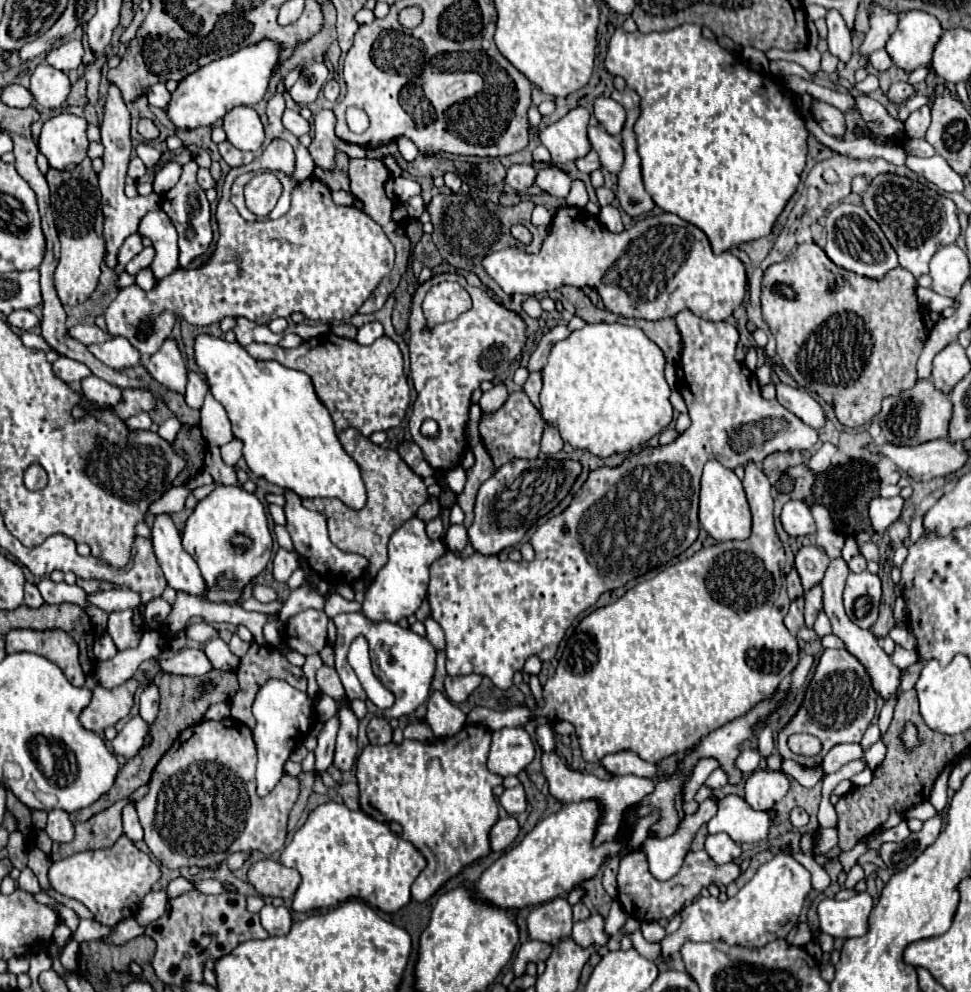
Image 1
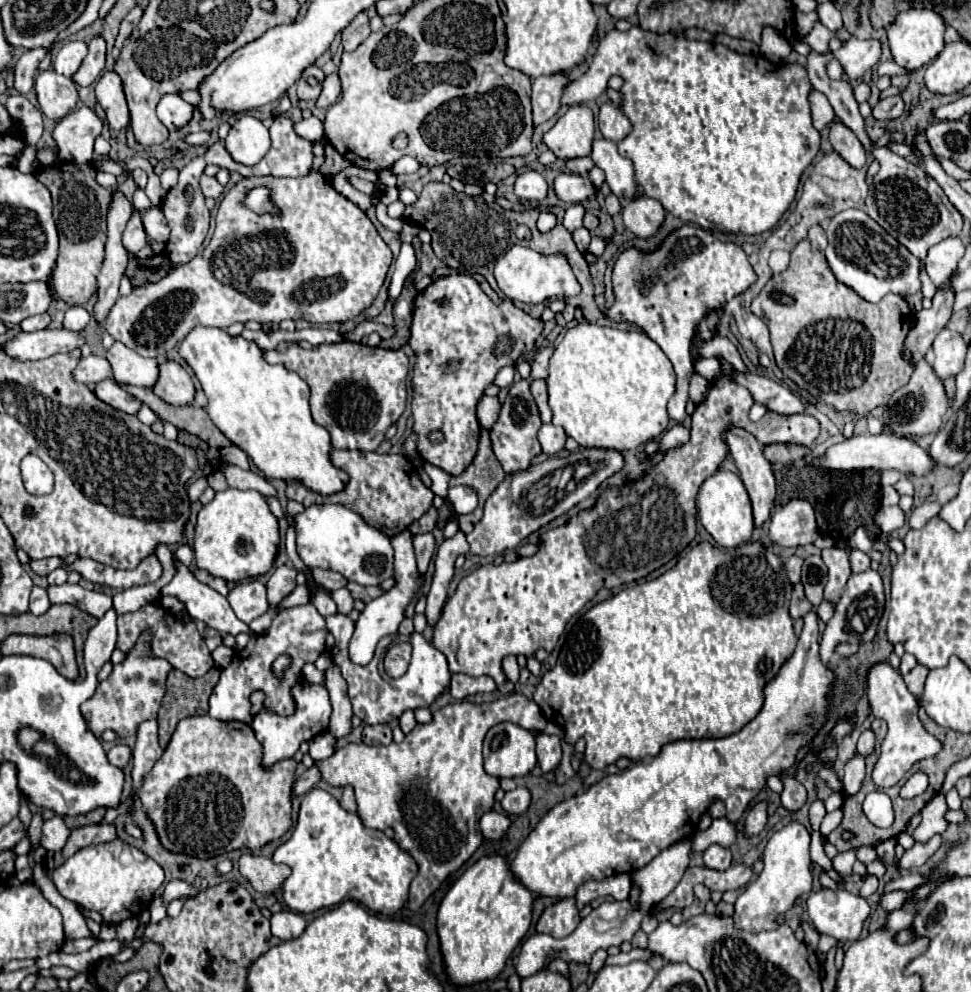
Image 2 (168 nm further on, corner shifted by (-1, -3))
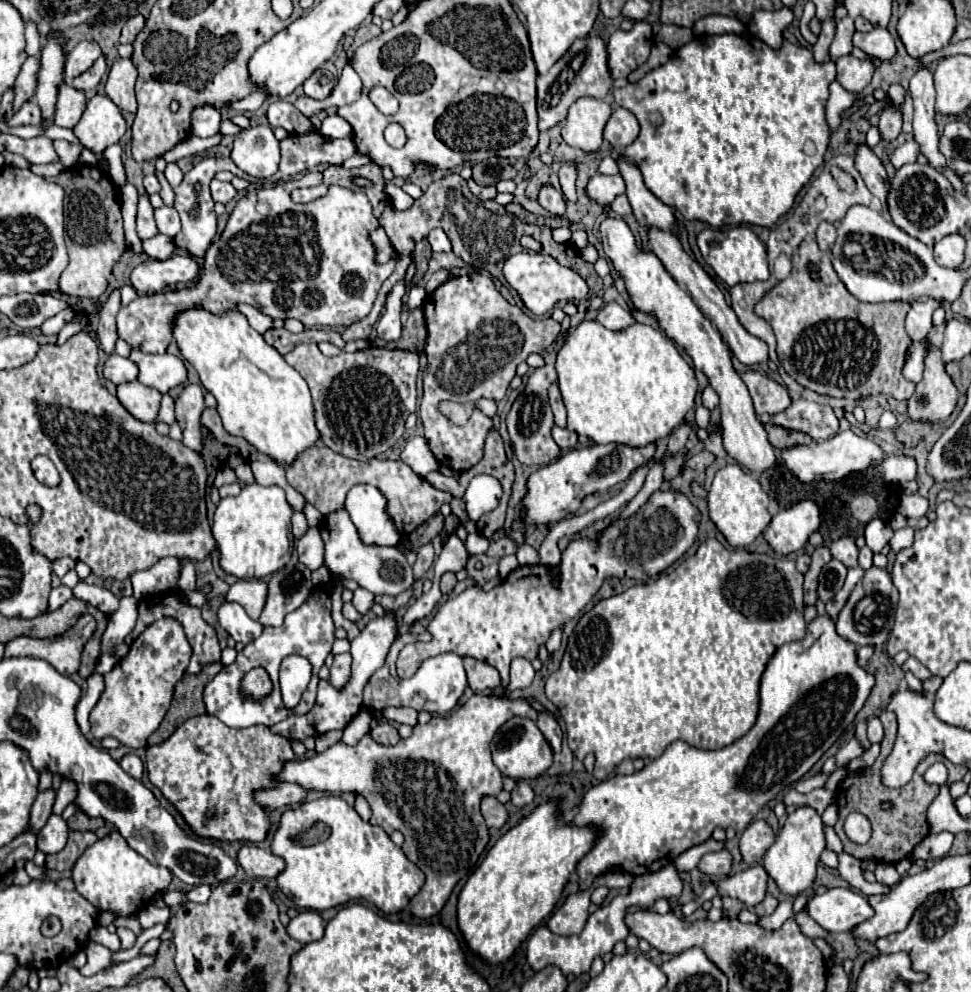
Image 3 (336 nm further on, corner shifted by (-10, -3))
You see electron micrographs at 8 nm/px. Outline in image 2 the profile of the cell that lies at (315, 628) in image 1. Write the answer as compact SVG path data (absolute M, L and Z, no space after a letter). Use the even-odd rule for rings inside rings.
M305 604L305 606L295 606L289 610L283 610L275 616L271 628L265 634L251 634L249 644L239 650L235 654L235 658L231 660L231 664L221 672L219 684L215 686L213 694L211 694L211 702L209 702L209 716L215 720L239 720L239 722L251 722L251 718L247 718L249 714L249 702L247 698L251 696L251 690L261 688L267 694L267 702L265 708L275 710L277 714L293 714L295 712L295 704L291 702L291 686L295 686L299 682L301 676L301 668L307 662L315 662L321 652L325 650L325 636L327 636L327 628L325 628L325 618L317 612L315 606ZM287 654L291 658L291 666L283 672L281 678L277 678L271 670L273 662Z

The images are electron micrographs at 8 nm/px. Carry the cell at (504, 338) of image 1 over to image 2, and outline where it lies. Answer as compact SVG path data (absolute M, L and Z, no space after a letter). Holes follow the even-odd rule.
M451 274L445 278L437 278L429 284L423 292L415 298L415 312L411 324L411 338L409 346L415 352L415 368L413 368L413 432L417 434L417 452L419 456L445 470L451 476L461 474L477 454L477 440L479 440L479 422L475 416L475 406L483 396L483 390L493 382L495 374L503 366L513 366L521 354L531 352L535 340L543 330L541 320L533 320L529 314L519 310L511 300L503 300L501 304L493 304L487 294L479 288L473 276L469 274ZM435 298L451 298L447 306L437 306ZM429 430L441 430L445 440L443 444L431 444L427 440Z

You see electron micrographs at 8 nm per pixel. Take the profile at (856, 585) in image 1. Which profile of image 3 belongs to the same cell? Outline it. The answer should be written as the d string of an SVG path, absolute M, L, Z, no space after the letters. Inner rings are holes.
M872 566L870 570L866 570L864 578L856 584L846 606L842 608L836 620L836 630L842 638L848 638L856 646L884 644L896 620L896 606L898 606L898 590L892 586L890 574L882 568Z

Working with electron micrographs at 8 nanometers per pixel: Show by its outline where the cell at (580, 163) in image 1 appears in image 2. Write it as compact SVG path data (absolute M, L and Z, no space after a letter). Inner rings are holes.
M589 156L567 160L567 168L569 168L573 174L579 174L579 176L585 176L593 166L595 166L595 162L593 162Z

